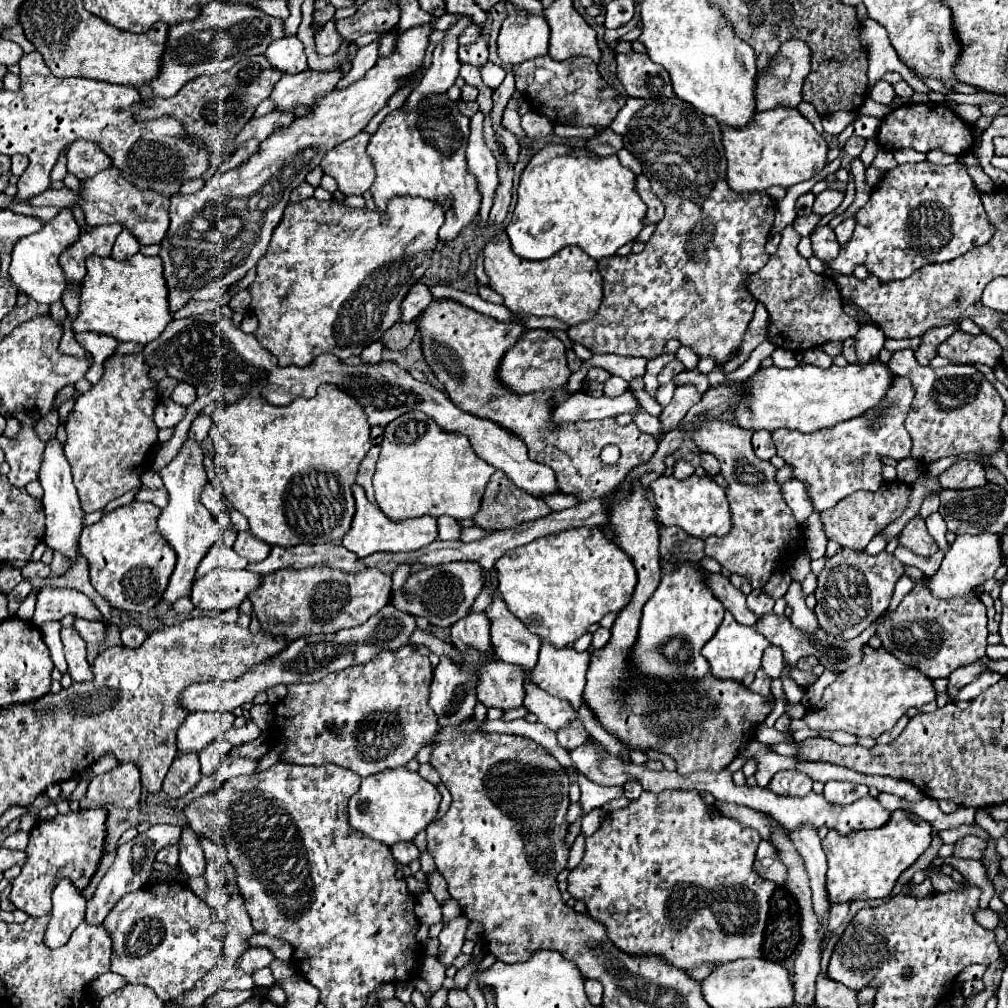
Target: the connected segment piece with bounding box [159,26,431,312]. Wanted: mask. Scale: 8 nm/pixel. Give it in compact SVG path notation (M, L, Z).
M411 28L403 34L399 34L395 52L387 58L379 58L377 64L357 82L353 82L345 90L333 90L325 98L317 100L317 106L313 110L313 116L307 118L295 118L287 128L279 128L273 136L269 136L257 156L253 156L249 162L245 162L241 168L229 170L229 172L217 172L211 180L205 182L205 188L195 194L175 194L171 198L169 206L169 218L171 226L167 230L165 240L161 242L161 260L165 268L165 280L169 288L169 308L171 312L179 310L187 300L217 300L227 286L241 280L247 270L251 270L257 260L265 254L267 244L271 240L271 232L277 226L277 222L283 216L285 204L289 202L291 190L305 180L307 172L321 164L323 156L335 148L337 144L353 138L359 134L367 122L387 104L387 100L397 92L397 80L415 72L421 66L423 54L427 50L427 38L431 28Z

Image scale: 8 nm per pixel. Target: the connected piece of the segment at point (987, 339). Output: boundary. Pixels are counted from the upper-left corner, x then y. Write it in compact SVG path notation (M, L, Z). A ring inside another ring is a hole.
M957 330L941 344L941 348L937 348L937 354L959 364L985 364L993 368L999 364L1001 346L991 336L971 336L963 330Z

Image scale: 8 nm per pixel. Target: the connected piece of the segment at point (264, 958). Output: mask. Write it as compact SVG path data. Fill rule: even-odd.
M257 946L257 948L249 948L243 956L241 956L241 960L239 960L239 968L243 968L245 972L255 972L255 970L259 970L259 968L265 968L265 966L269 966L271 962L273 962L273 952L269 950L269 948L265 948L265 946Z

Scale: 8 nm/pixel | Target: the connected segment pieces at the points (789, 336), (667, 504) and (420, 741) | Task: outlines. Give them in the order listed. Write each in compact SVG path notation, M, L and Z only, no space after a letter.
M787 226L781 234L779 250L769 262L749 278L749 292L767 306L769 340L783 350L803 352L825 342L843 342L857 334L859 322L843 312L843 298L833 278L809 270L807 260L797 252L801 236Z
M659 476L651 482L651 488L655 492L657 502L657 520L663 526L679 526L687 534L707 540L709 536L725 536L733 524L733 514L729 512L725 488L721 488L713 478L709 476L689 476L687 480L677 480L673 476Z
M403 646L395 652L381 652L377 658L373 658L369 664L363 664L363 666L351 666L351 668L345 668L341 672L333 672L329 676L325 676L323 680L319 682L313 682L313 684L291 684L289 690L287 690L287 696L283 702L277 702L273 706L273 724L271 724L271 730L269 730L269 740L273 744L279 744L281 740L287 742L287 752L283 754L283 762L295 762L295 764L315 764L315 766L321 766L321 764L339 764L343 768L349 768L353 772L357 772L361 778L363 776L371 776L375 772L381 772L381 770L387 770L387 768L397 768L397 766L405 766L411 758L415 758L417 750L423 748L431 736L437 732L437 716L433 714L433 710L427 706L427 690L429 690L429 684L431 684L431 674L433 674L433 668L431 668L431 662L427 656L421 656L415 652L413 646Z

